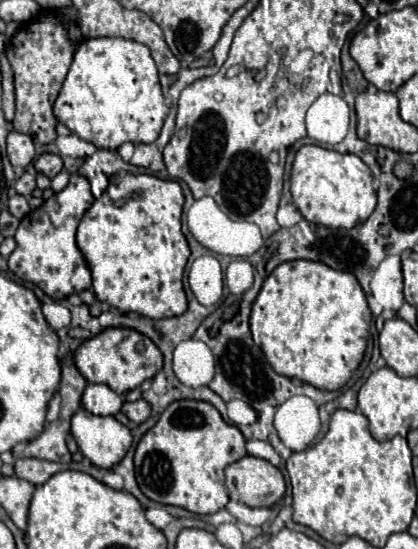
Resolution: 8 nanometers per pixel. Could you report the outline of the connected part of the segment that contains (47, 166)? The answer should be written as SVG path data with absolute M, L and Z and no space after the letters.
M50 153L40 155L34 161L34 169L36 169L36 173L42 173L48 179L52 179L52 177L56 177L62 171L62 159L58 155L50 155Z

